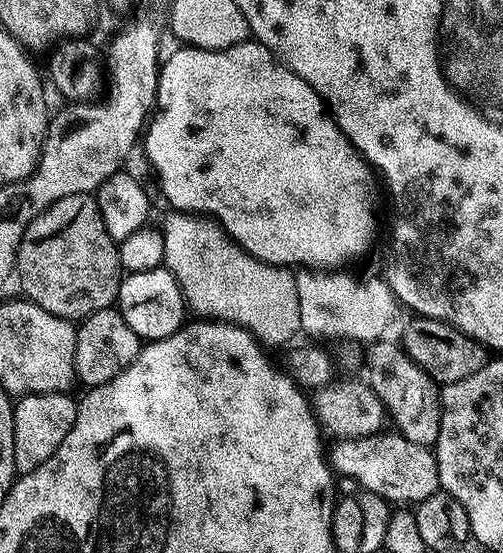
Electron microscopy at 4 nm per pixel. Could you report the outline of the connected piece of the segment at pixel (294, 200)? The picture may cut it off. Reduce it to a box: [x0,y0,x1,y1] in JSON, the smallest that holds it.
[143,38,377,270]

